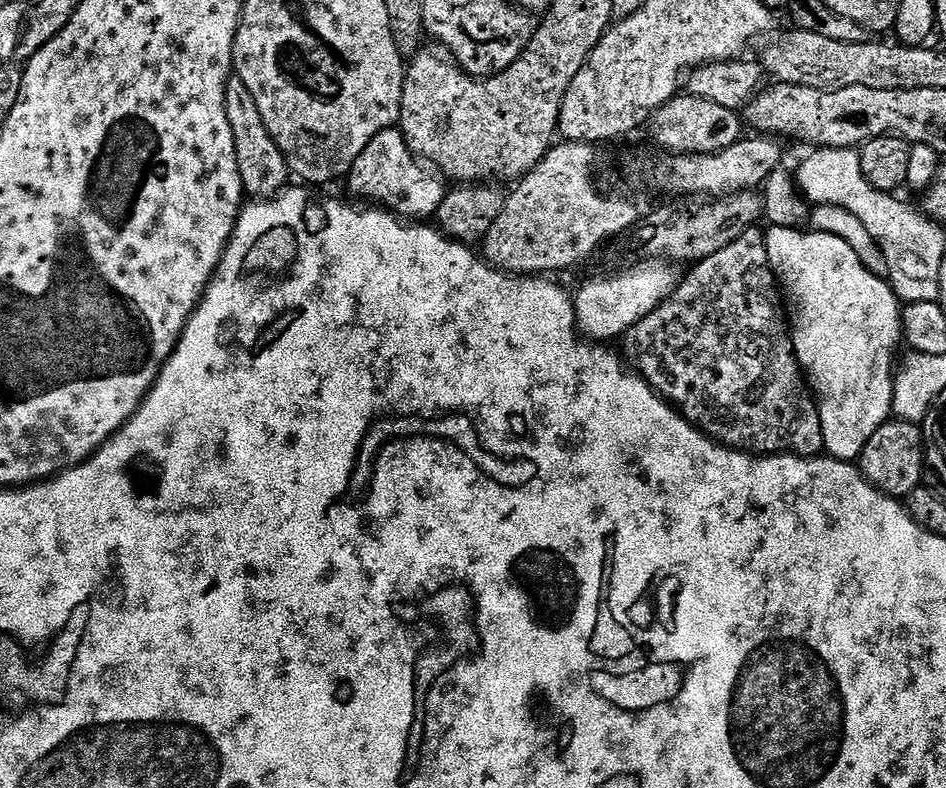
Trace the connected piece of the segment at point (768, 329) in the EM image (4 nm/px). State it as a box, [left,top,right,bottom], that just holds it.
[648,226,824,458]

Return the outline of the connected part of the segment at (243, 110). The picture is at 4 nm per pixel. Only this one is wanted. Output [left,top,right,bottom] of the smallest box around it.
[226,78,290,197]

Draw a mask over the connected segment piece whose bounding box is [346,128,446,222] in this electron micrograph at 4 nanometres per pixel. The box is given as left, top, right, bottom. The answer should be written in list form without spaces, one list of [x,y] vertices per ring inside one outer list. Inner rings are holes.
[[[387,128],[370,142],[370,146],[366,146],[366,150],[362,150],[362,154],[358,154],[346,177],[346,183],[352,187],[354,195],[365,196],[368,199],[365,201],[387,208],[409,221],[424,222],[435,217],[438,206],[445,198],[446,187],[439,175],[431,176],[423,166],[408,149],[401,132],[396,128]]]

